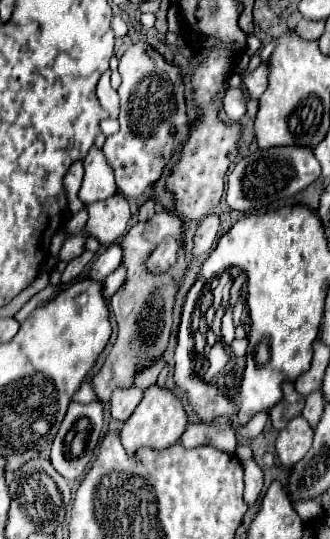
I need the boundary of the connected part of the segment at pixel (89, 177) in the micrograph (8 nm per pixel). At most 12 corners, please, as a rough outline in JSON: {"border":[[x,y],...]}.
{"border":[[100,147],[84,159],[78,197],[86,205],[118,191]]}

